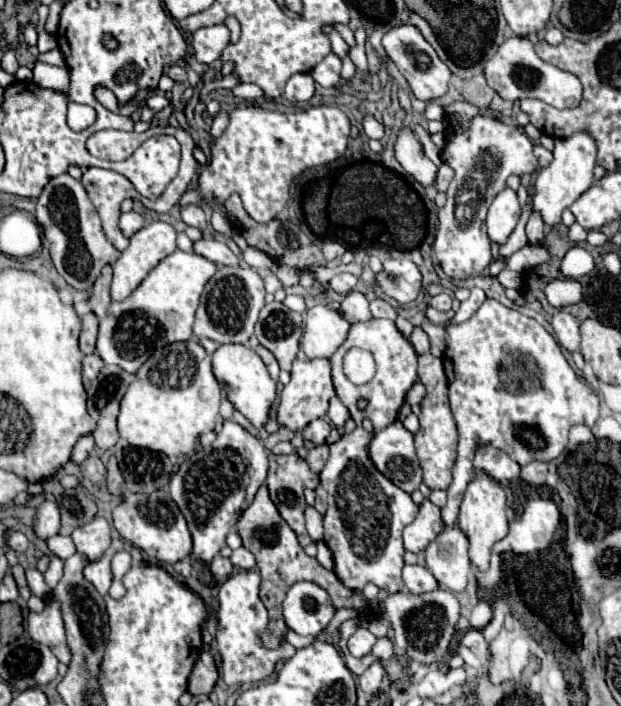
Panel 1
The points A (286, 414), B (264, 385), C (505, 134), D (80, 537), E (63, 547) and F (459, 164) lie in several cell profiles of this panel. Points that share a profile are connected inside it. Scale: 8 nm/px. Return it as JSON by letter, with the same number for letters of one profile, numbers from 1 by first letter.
{"A":1,"B":2,"C":3,"D":4,"E":5,"F":3}

